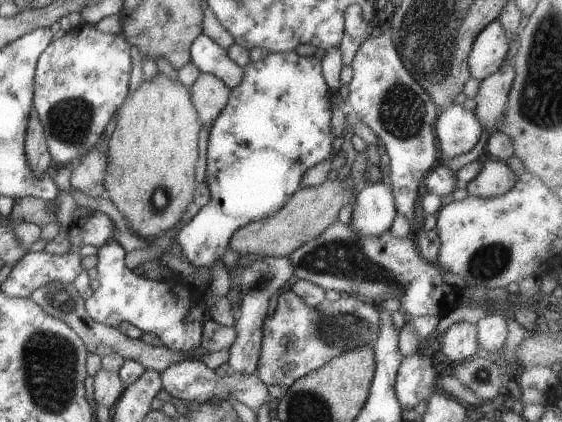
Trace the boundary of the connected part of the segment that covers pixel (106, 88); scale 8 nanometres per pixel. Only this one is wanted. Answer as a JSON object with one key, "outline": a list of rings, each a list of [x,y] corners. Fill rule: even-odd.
{"outline":[[[79,23],[78,26],[66,32],[62,38],[50,42],[48,47],[44,48],[36,60],[31,109],[36,112],[42,124],[44,144],[56,168],[66,166],[70,162],[76,164],[80,158],[86,156],[86,152],[96,148],[105,126],[113,118],[116,108],[126,98],[131,66],[129,45],[122,36],[100,33],[92,24]]]}

